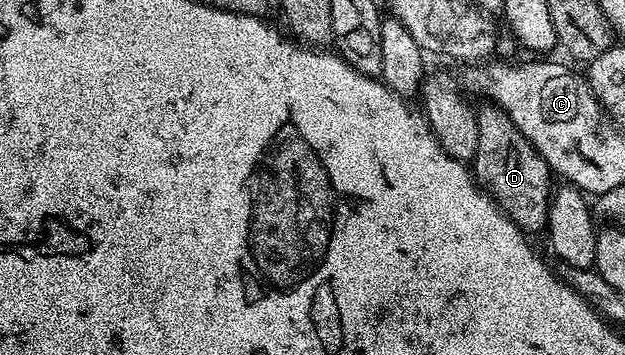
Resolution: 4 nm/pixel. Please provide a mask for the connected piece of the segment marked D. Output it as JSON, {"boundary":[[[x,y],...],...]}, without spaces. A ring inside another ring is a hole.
{"boundary":[[[489,103],[486,104],[486,109],[483,107],[477,109],[477,126],[479,127],[479,147],[475,151],[471,162],[471,172],[478,182],[483,183],[484,188],[487,190],[493,202],[504,211],[507,216],[517,224],[522,231],[526,234],[534,235],[533,233],[541,233],[546,228],[548,223],[548,211],[549,211],[549,199],[551,196],[551,184],[549,185],[549,177],[551,178],[551,170],[549,164],[543,159],[543,155],[539,155],[539,151],[535,151],[535,147],[531,147],[531,143],[527,139],[527,135],[523,135],[523,131],[519,131],[519,127],[515,127],[515,123],[511,123],[511,119],[503,112],[502,109],[498,109],[496,105]]]}

